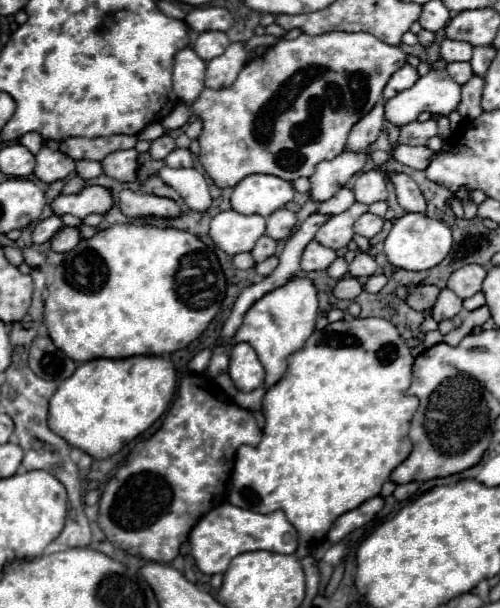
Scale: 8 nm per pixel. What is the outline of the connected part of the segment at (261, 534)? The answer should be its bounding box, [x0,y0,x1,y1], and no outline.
[188,504,298,574]

